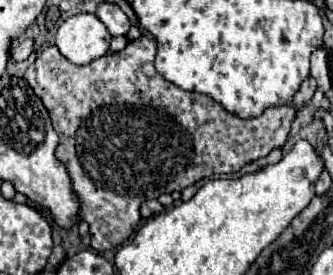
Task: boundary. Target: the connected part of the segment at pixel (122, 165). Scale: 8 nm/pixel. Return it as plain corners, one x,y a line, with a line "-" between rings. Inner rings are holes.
141,36
127,42
127,46
119,52
105,54
87,66
75,66
57,48
47,46
25,72
27,84
49,110
53,128
59,134
55,154
69,172
71,188
79,198
79,214
89,224
91,248
97,252
107,252
121,246
135,232
141,222
139,206
147,198
159,198
161,194
171,194
175,190
181,192
211,174
237,172
247,162
267,156
273,148
283,146
295,114
317,90
315,78
309,76
303,80
299,92
289,104
267,108
253,120
241,120
225,112
223,106
213,102
209,96
187,92
167,82
153,66
155,52
155,40

